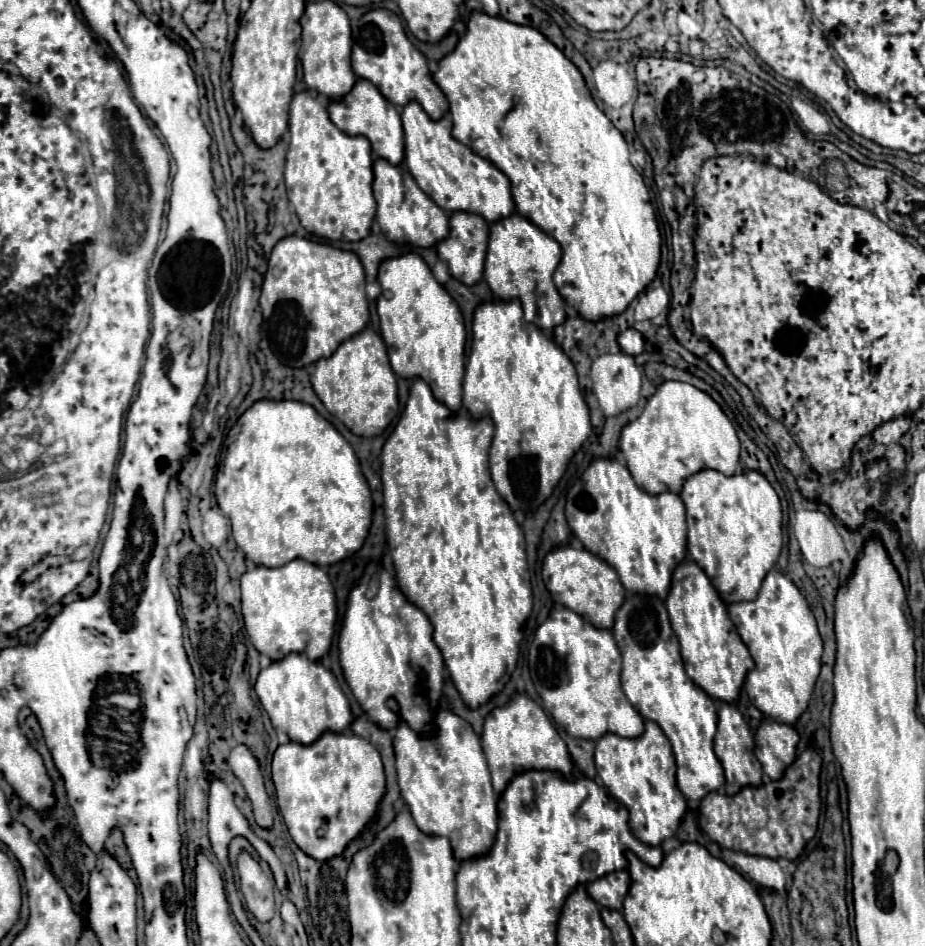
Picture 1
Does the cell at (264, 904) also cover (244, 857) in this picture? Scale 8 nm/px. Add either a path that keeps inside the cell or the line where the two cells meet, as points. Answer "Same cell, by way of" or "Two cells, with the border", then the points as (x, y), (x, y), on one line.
Same cell, by way of (263, 905)

